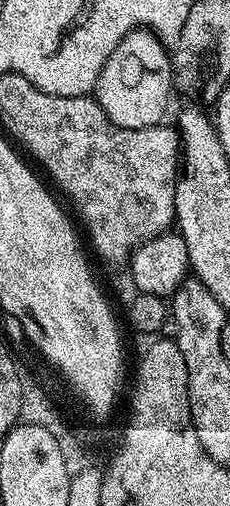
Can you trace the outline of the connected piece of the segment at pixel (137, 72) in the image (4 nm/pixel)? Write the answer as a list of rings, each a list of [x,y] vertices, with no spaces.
[[[148,28],[133,30],[111,52],[99,80],[95,97],[97,103],[107,112],[109,119],[119,128],[138,130],[156,126],[162,121],[169,106],[169,93],[174,93],[173,60],[164,42]]]

